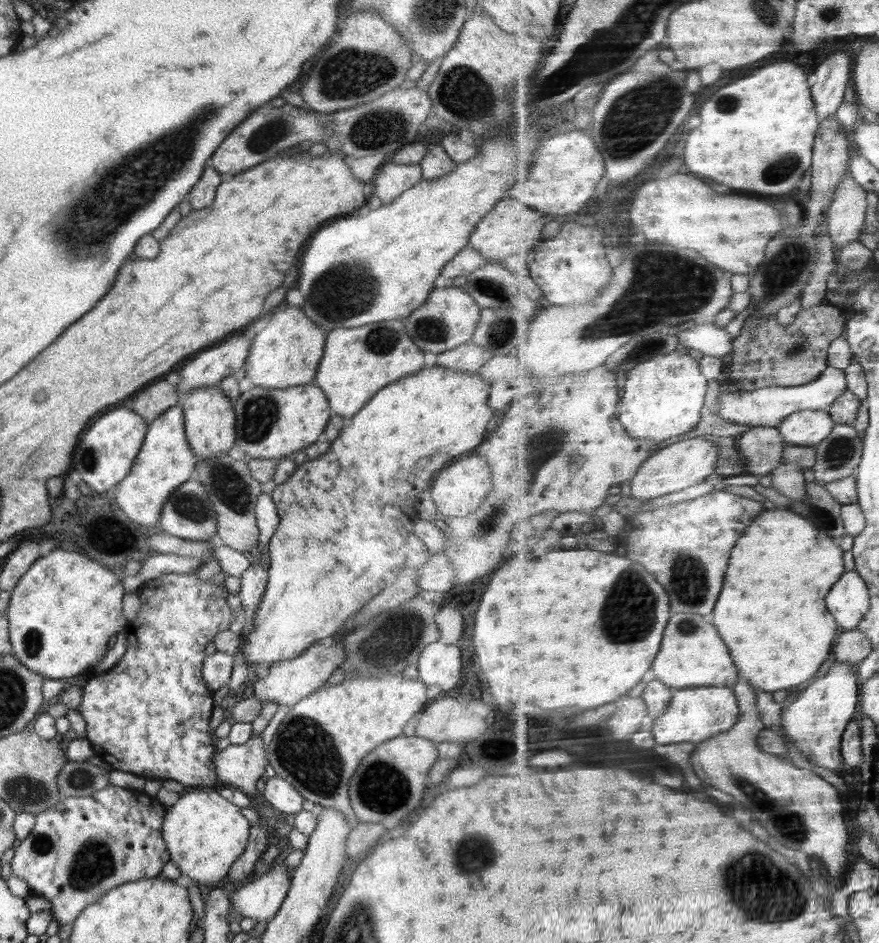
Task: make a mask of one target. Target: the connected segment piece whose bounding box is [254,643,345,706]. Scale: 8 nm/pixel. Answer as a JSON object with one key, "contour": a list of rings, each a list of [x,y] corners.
{"contour":[[[315,643],[296,658],[272,663],[269,667],[268,676],[255,682],[254,697],[258,698],[261,703],[275,702],[276,704],[284,704],[284,706],[294,706],[301,701],[301,698],[323,687],[344,659],[345,650],[343,650],[342,645],[326,647]]]}

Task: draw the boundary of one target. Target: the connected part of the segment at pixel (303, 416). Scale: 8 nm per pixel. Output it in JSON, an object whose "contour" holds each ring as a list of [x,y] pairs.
{"contour":[[[313,383],[298,385],[288,388],[262,388],[253,386],[234,401],[233,409],[236,417],[235,444],[239,446],[251,458],[279,459],[289,458],[296,454],[301,448],[314,444],[318,437],[324,432],[332,410],[328,399],[321,388]]]}

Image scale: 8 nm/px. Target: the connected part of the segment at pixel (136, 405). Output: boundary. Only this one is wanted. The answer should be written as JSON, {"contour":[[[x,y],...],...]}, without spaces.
{"contour":[[[160,380],[156,384],[148,384],[136,394],[132,402],[132,410],[137,412],[149,425],[167,408],[179,406],[181,399],[174,385],[166,380]]]}

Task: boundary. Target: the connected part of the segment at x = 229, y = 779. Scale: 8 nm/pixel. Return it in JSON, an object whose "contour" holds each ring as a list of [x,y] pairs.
{"contour":[[[259,734],[250,737],[247,743],[231,744],[217,750],[213,763],[219,784],[240,788],[250,797],[263,779],[262,774],[268,764],[267,751]]]}

